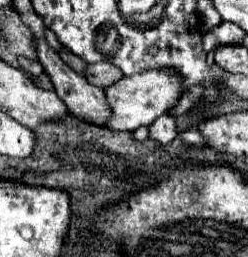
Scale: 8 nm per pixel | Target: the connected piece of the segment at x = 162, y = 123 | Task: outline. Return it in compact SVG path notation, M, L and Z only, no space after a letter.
M162 115L148 129L150 129L150 135L148 135L150 139L162 145L168 145L176 137L176 119L172 115Z

